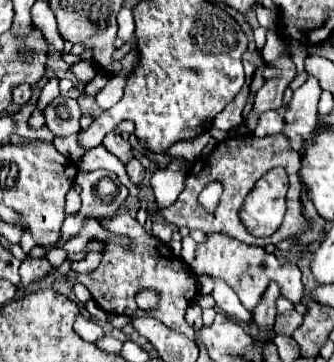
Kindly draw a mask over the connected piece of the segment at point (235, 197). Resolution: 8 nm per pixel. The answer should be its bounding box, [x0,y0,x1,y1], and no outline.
[161,134,309,246]

